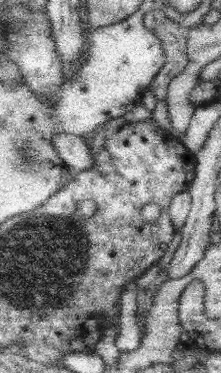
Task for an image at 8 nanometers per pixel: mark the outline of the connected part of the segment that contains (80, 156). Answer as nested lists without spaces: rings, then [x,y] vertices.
[[[61,132],[52,139],[52,142],[57,153],[75,172],[82,172],[94,166],[95,160],[94,155],[91,156],[89,139]]]

